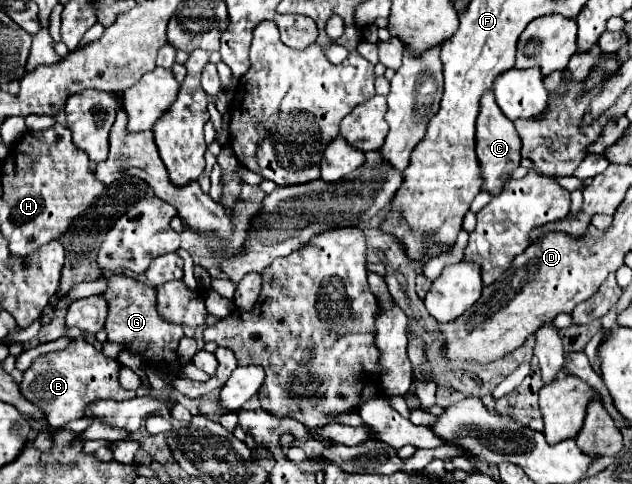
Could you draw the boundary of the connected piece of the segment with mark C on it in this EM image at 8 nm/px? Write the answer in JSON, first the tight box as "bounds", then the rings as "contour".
{"bounds":[476,91,520,195],"contour":[[[486,91],[480,101],[480,113],[476,119],[476,153],[478,153],[478,161],[482,165],[482,173],[484,173],[482,191],[498,195],[502,191],[502,185],[506,183],[506,179],[510,179],[510,175],[514,173],[514,169],[520,163],[520,137],[514,129],[514,123],[510,119],[506,119],[504,113],[498,109],[492,91]]]}

